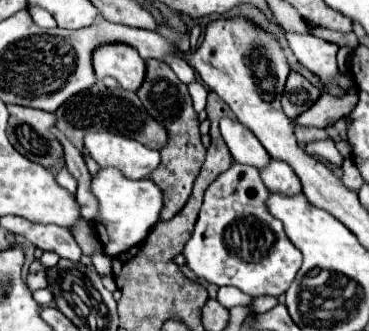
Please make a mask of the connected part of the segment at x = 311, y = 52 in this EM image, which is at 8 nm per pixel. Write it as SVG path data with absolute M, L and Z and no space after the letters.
M281 27L291 51L295 53L297 61L303 63L307 69L311 69L313 73L317 73L321 79L325 79L329 83L327 91L333 95L345 95L343 89L339 89L333 79L339 73L337 67L337 51L339 45L329 43L325 39L319 39L311 33L293 33L293 31L285 31Z

